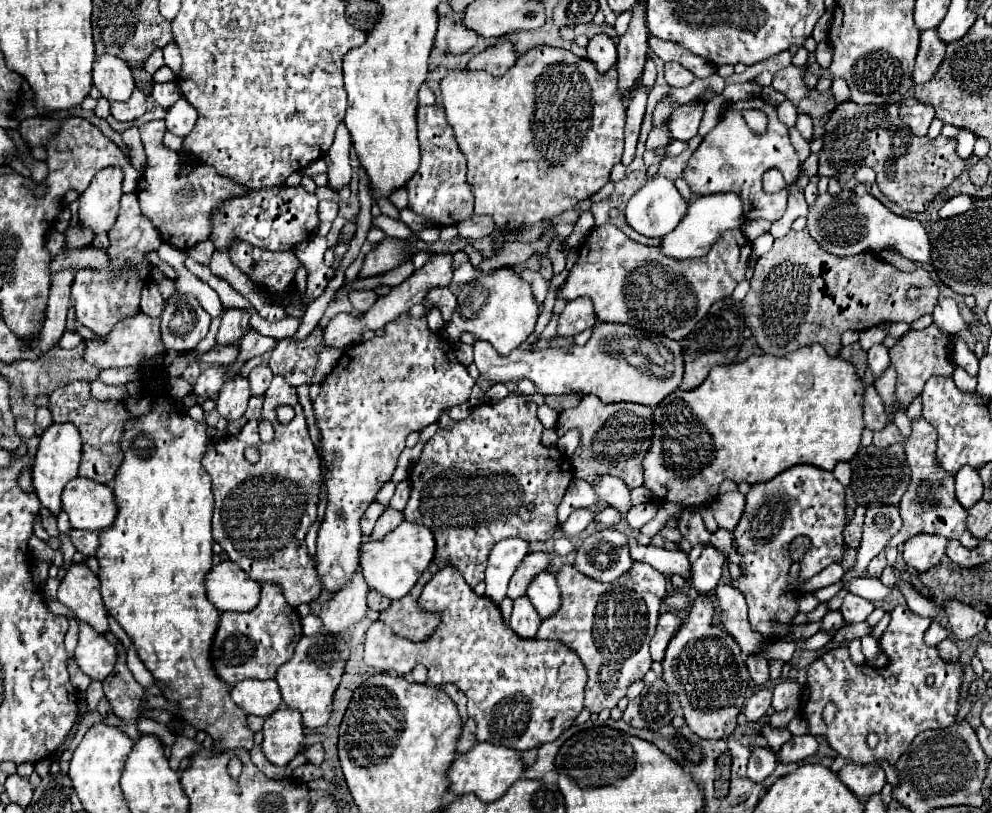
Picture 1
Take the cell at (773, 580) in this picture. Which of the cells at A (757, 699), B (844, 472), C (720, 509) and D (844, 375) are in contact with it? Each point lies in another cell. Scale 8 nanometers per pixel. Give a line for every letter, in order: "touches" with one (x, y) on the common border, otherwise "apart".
A: apart
B: touches (837, 479)
C: touches (741, 514)
D: touches (792, 467)

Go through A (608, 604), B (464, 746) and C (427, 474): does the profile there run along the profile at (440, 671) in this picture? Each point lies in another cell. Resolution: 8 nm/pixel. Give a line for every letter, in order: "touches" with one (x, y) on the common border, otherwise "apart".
A: touches (578, 660)
B: touches (475, 727)
C: touches (424, 609)

